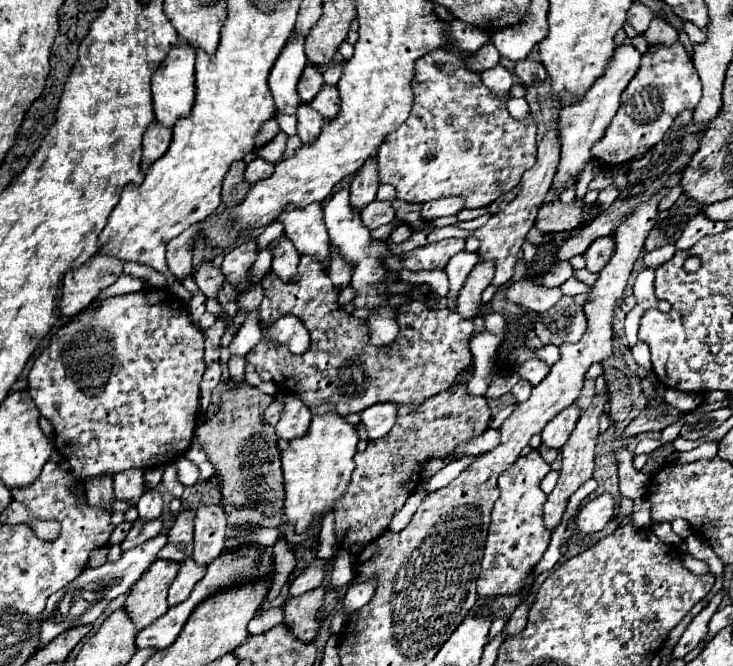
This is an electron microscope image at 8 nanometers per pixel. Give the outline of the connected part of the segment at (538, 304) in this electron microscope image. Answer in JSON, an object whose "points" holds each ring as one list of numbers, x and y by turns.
{"points":[[526,270,524,276,508,288,506,298,518,306,524,306,530,312,546,312,562,298,562,292,560,288,544,288,534,284]]}

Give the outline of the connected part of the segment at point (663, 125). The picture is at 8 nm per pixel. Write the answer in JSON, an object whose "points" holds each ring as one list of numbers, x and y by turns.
{"points":[[680,42,672,46,648,48,642,56,640,70,634,74,626,90,622,92,622,106,612,118,606,134,594,144,592,154,596,160,604,162,608,168,630,162,634,156,646,154,654,148,672,126,674,118,682,110,692,110,702,98,702,84]]}

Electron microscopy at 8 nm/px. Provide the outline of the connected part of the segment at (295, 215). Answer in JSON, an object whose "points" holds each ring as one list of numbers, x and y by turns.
{"points":[[312,202,308,206,286,206,278,216,284,226,284,234,294,242,302,256,318,256,324,266,330,264,330,238,326,238,326,226,322,222,322,204]]}

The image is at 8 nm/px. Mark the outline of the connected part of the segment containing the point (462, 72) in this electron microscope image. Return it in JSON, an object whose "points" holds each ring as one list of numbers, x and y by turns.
{"points":[[440,48,440,50,434,50,434,52,426,54,426,56,422,56,416,62,416,76,414,76,414,84,412,84,412,88,414,88,414,106,412,106,412,112,410,112,408,120,398,130,394,130,392,134,388,134,384,138,384,142,382,142,382,146,378,148,380,182,382,184,392,184,396,188,398,200,404,200,404,202,410,202,410,204,424,204,424,202,430,202,430,200,436,200,436,198,444,198,444,196,462,196,466,200,466,208,484,208,484,206,492,204,498,196,506,194,514,186,518,186,522,174,526,170,530,170,530,166,534,166,534,162,536,162,536,122,534,122,532,114,528,118,524,118,524,120,512,118,508,114,508,110,506,110,506,100,502,96,492,94,482,84,482,78,480,78,478,72,466,70,464,60,466,60,466,56,462,52]]}

